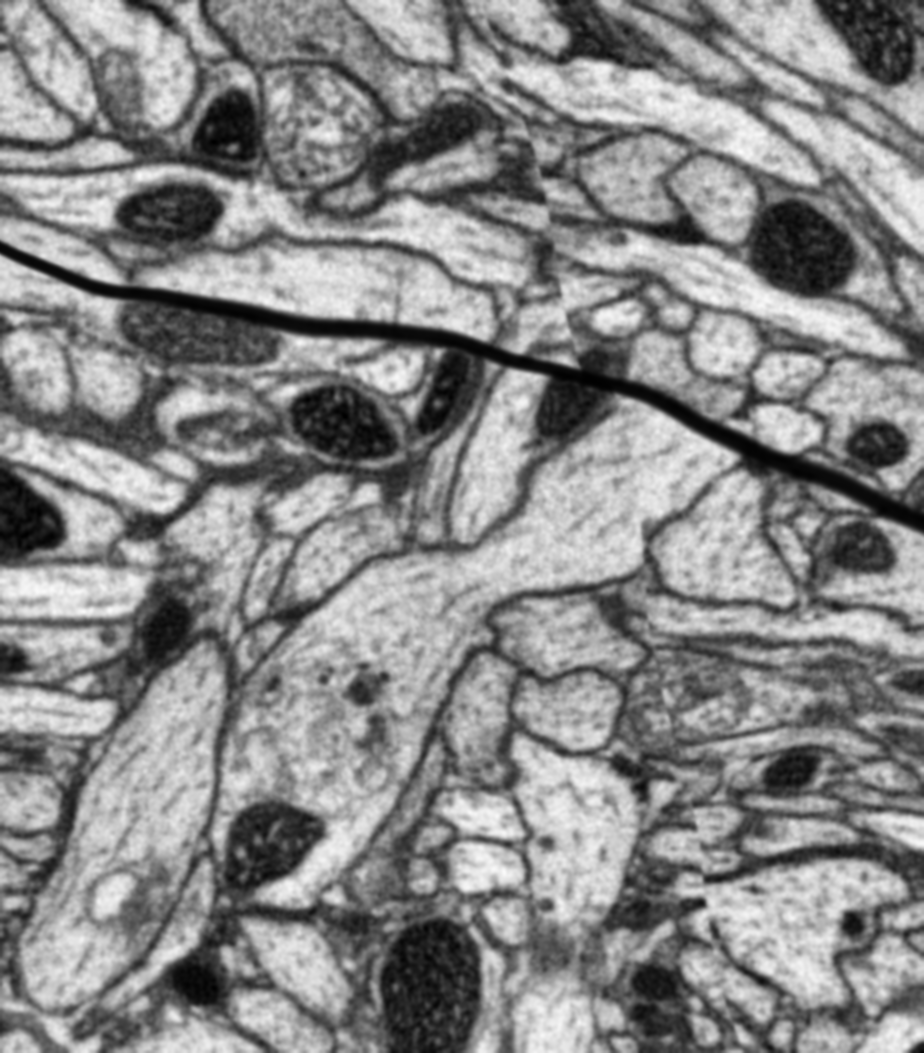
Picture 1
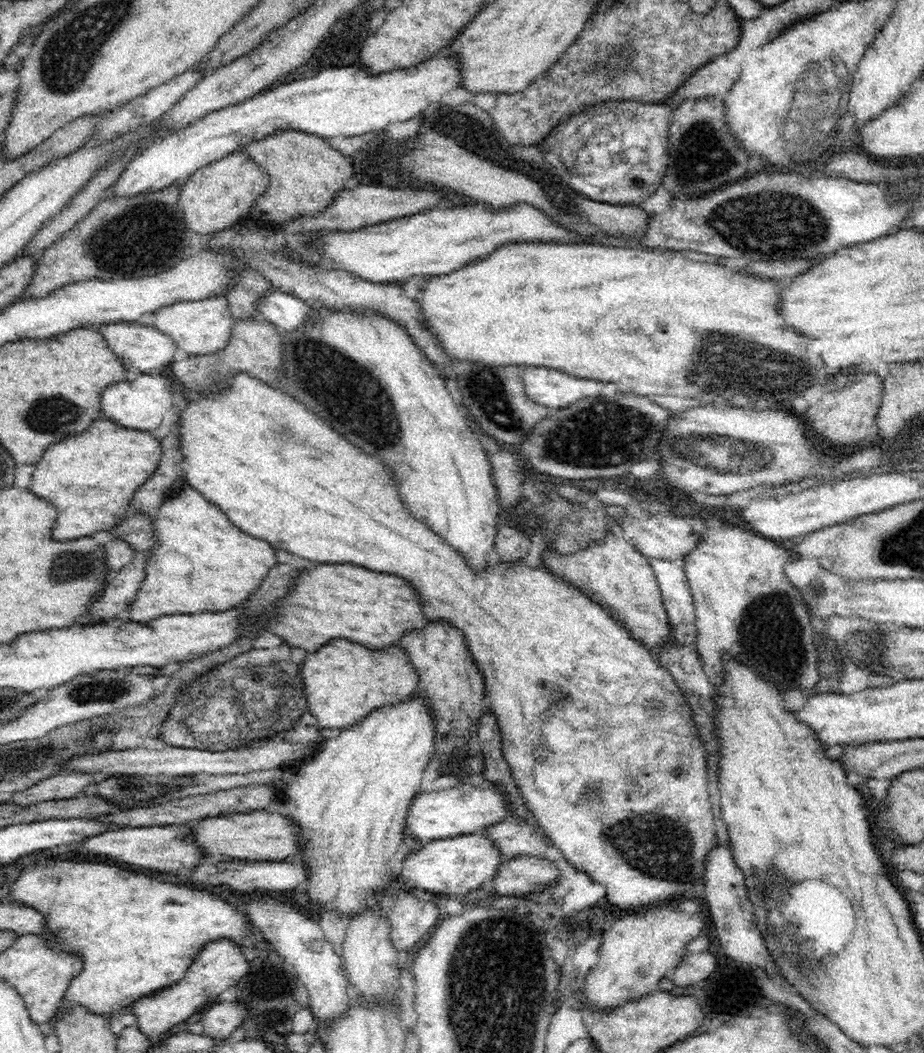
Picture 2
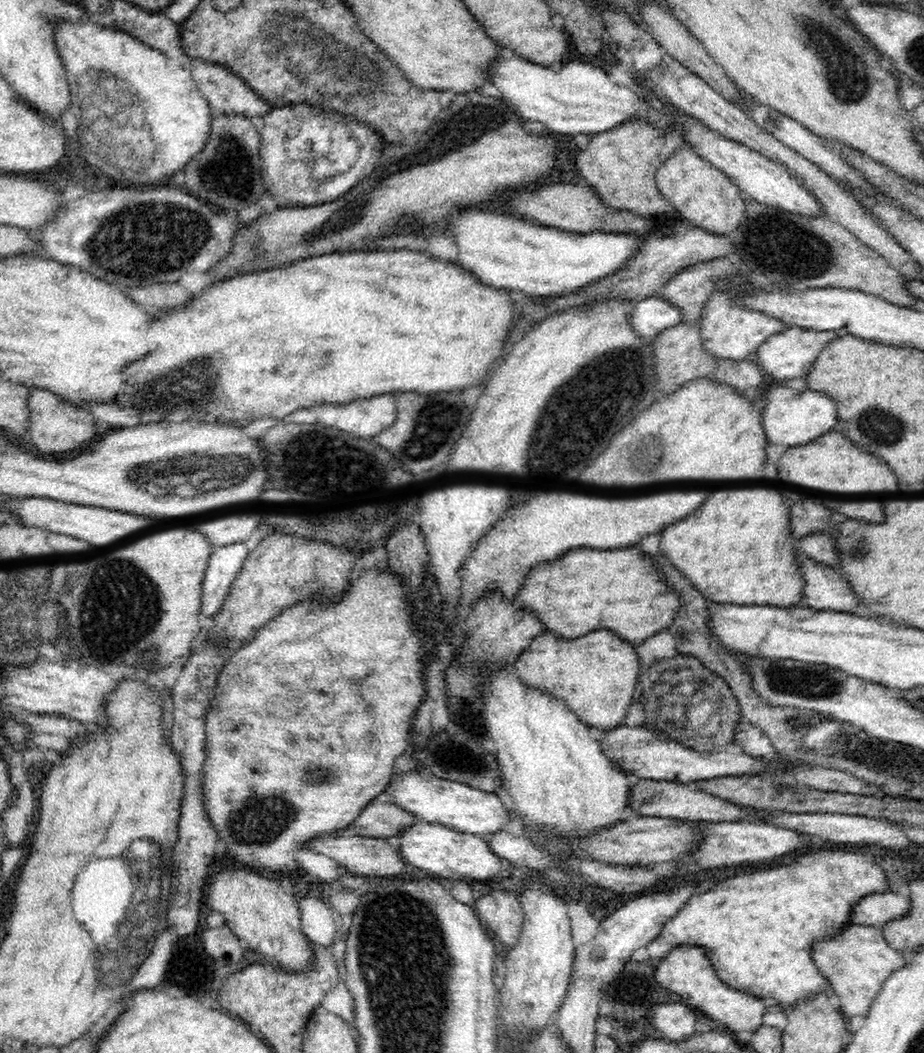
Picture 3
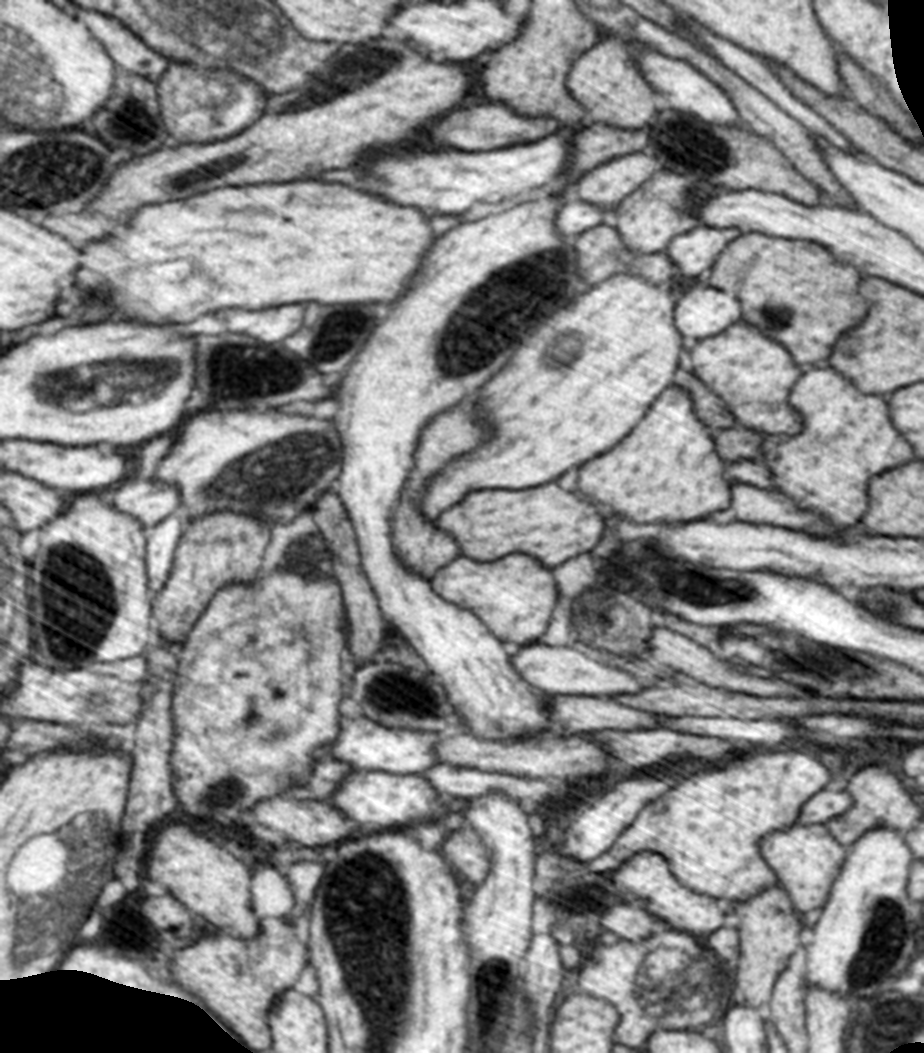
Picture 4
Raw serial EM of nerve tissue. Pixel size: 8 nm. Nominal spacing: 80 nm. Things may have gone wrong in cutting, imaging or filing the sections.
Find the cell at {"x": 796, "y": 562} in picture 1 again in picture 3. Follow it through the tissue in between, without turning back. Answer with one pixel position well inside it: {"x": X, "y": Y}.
{"x": 824, "y": 588}

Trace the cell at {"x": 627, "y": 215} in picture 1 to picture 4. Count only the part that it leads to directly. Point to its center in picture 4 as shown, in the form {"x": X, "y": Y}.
{"x": 531, "y": 74}

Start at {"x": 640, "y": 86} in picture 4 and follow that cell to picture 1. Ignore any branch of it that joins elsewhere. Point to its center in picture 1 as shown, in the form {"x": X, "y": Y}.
{"x": 721, "y": 200}

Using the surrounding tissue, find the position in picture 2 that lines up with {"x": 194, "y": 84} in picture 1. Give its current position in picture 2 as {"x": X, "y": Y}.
{"x": 741, "y": 103}

